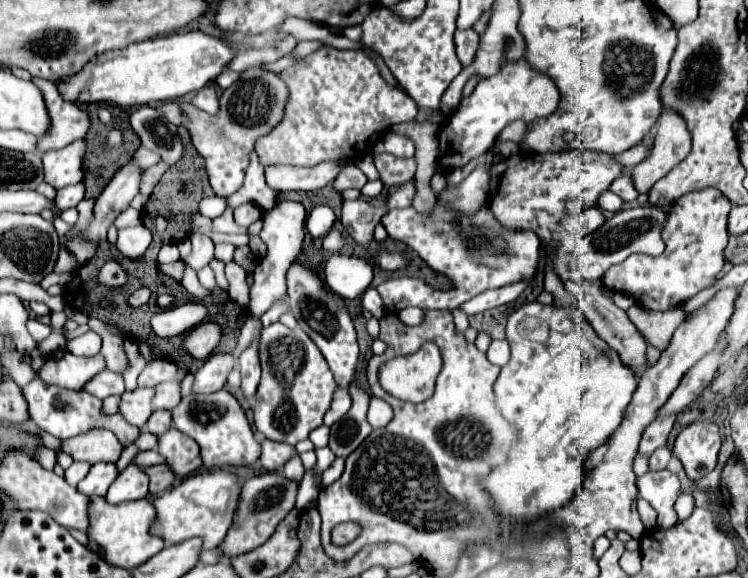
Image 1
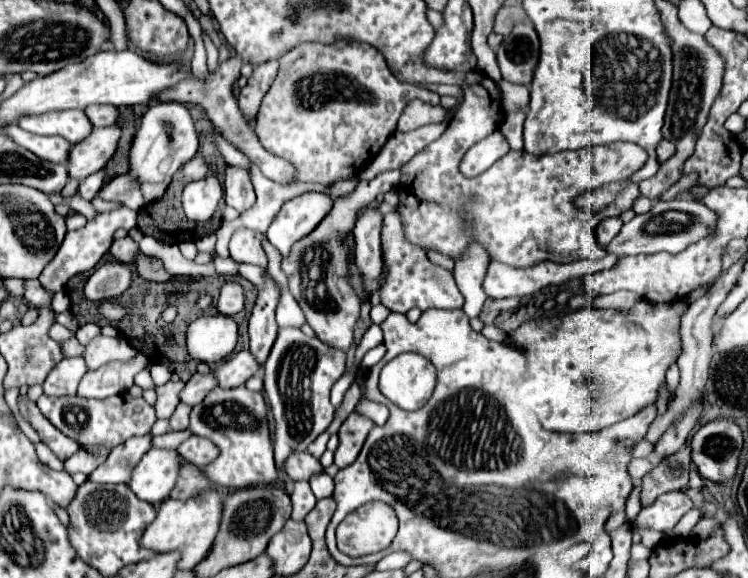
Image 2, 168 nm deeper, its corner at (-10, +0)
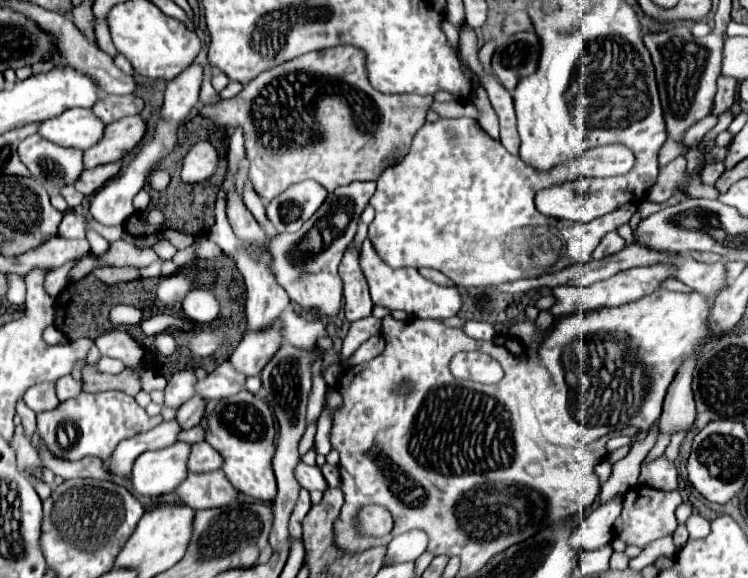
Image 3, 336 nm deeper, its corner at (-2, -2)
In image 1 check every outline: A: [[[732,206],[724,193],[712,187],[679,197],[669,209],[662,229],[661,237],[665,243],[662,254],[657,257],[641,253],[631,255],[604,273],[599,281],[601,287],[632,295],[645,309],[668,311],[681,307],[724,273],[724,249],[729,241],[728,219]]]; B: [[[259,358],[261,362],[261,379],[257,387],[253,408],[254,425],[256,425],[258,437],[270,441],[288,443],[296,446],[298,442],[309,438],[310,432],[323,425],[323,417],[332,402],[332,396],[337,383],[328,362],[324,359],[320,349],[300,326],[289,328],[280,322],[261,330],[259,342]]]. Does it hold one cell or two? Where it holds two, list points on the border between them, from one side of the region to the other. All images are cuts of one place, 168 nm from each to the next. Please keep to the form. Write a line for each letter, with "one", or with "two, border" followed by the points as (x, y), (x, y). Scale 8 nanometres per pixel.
A: one
B: one

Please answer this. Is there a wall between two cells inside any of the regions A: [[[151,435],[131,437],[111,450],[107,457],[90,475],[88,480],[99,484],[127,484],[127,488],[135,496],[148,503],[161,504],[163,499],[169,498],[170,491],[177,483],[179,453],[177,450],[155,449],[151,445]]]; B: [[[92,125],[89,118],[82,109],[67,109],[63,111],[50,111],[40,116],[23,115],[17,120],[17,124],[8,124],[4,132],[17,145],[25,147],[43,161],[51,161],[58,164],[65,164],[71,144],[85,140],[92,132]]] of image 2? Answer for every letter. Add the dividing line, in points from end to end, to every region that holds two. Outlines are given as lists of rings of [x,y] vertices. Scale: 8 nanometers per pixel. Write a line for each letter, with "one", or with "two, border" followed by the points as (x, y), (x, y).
A: two, border (151, 448), (133, 467), (126, 481), (127, 483)
B: two, border (16, 124), (36, 134), (62, 136), (70, 144)

